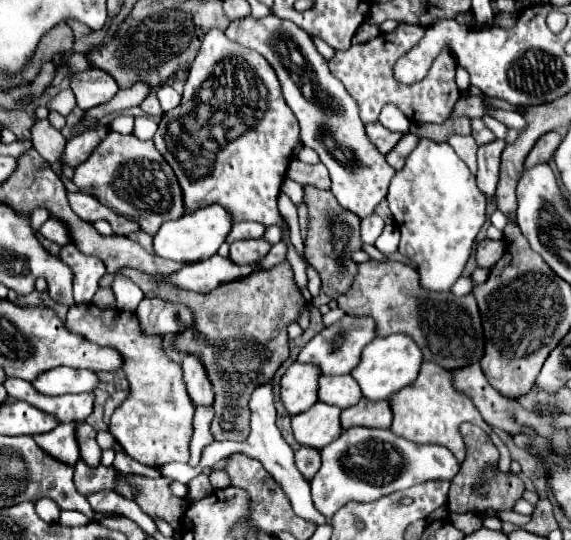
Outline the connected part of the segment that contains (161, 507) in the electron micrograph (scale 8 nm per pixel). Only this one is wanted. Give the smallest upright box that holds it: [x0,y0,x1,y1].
[131,476,187,524]

